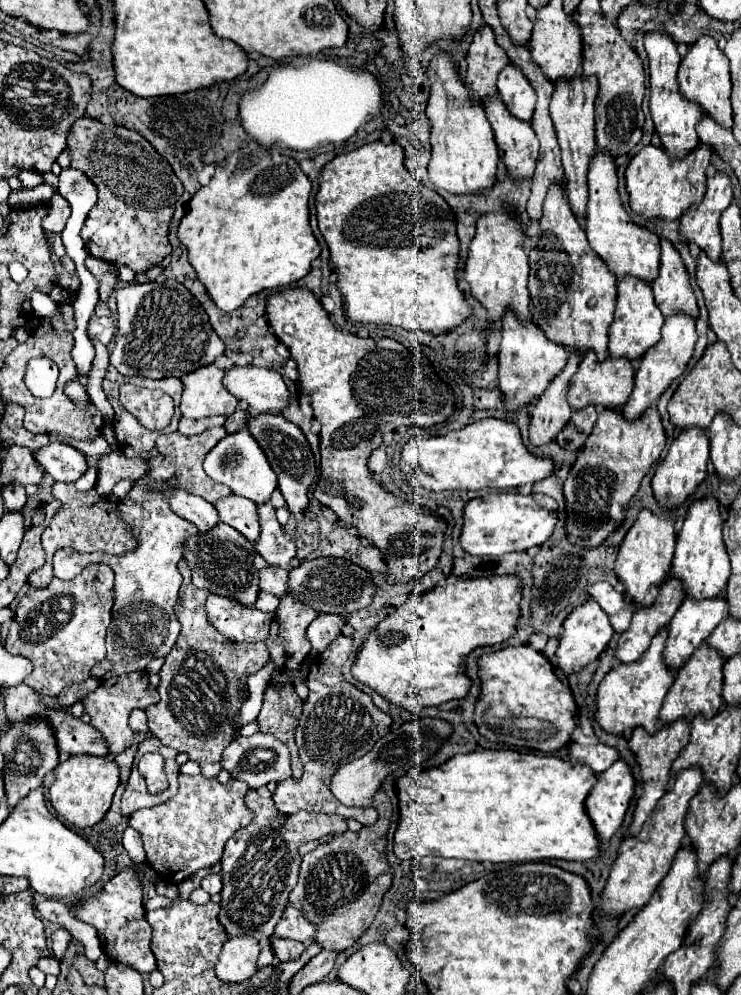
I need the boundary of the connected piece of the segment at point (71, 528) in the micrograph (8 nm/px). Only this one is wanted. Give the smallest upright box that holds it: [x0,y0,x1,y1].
[29,482,135,586]

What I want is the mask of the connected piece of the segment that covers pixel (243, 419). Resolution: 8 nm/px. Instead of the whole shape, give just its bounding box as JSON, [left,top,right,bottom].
[225,408,249,434]

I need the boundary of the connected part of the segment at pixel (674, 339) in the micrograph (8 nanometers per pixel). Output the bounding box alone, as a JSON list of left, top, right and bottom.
[623,312,697,418]

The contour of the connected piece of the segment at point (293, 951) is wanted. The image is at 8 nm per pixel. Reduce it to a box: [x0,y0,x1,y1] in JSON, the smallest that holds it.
[271,938,305,962]

